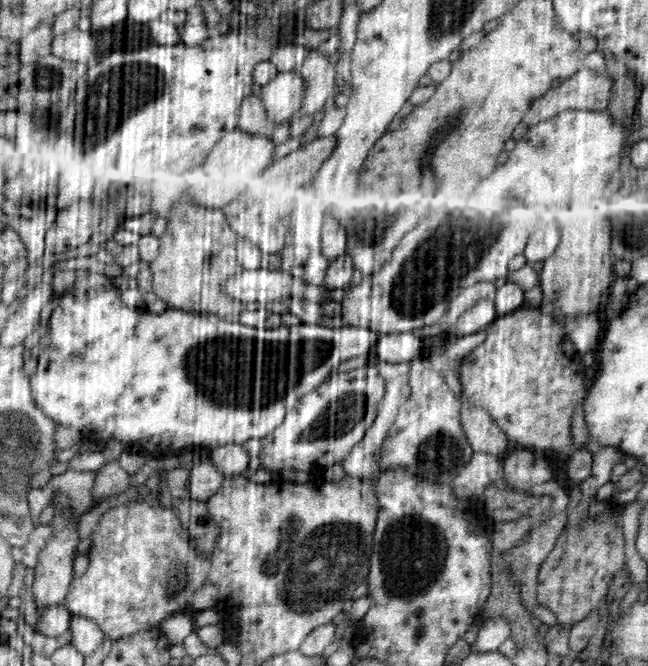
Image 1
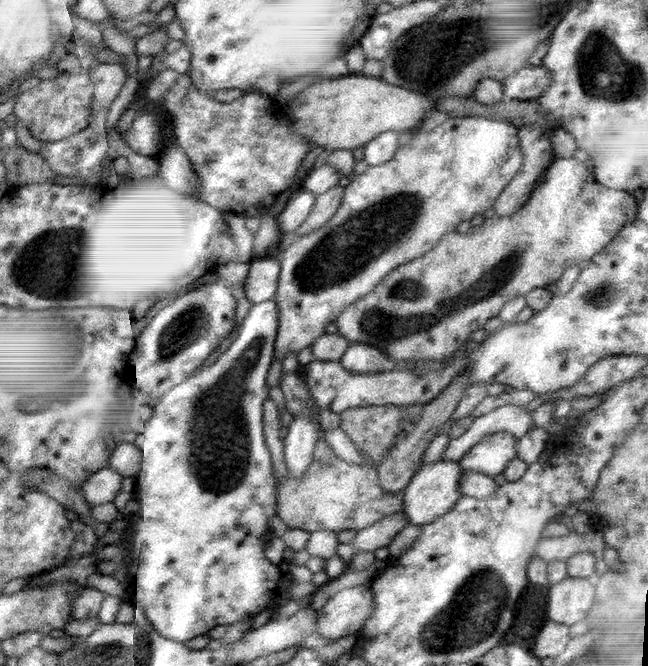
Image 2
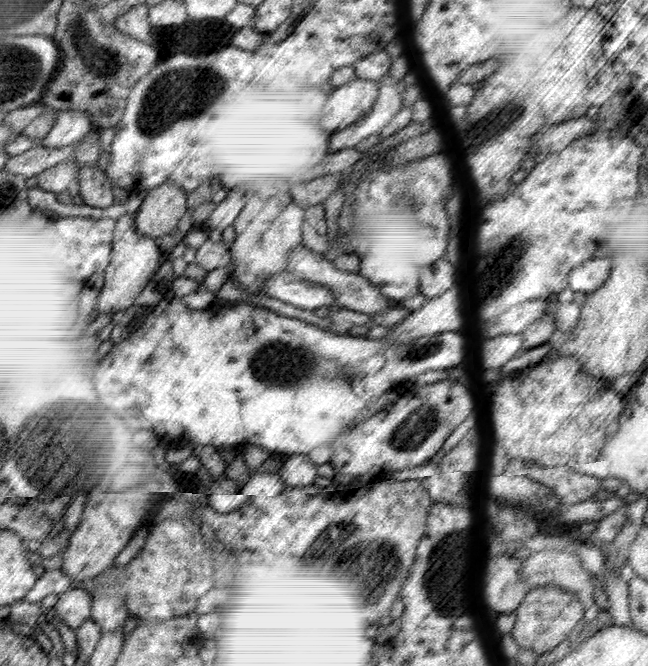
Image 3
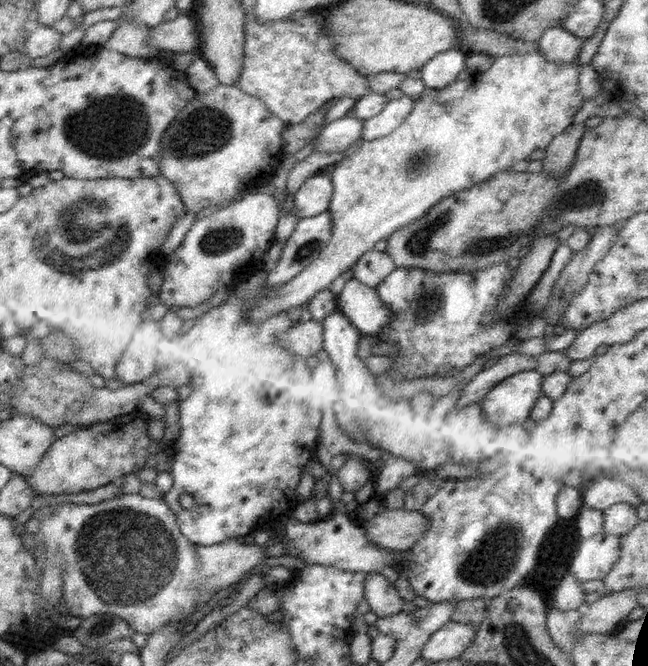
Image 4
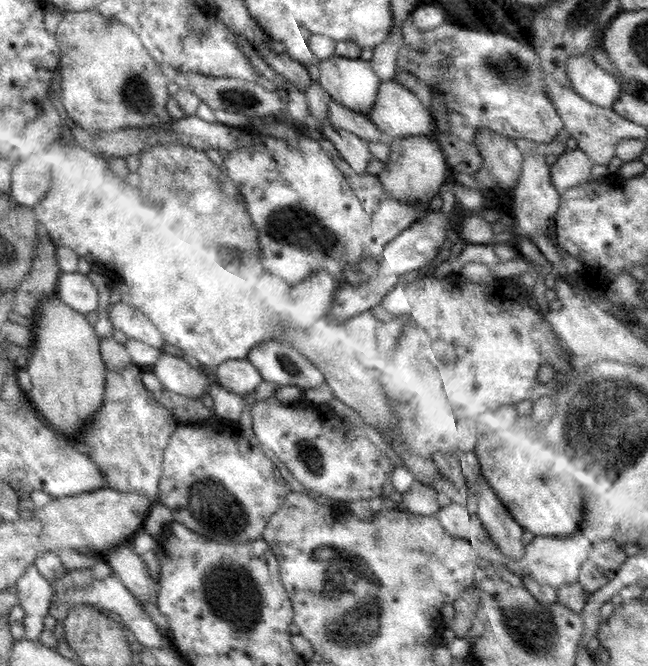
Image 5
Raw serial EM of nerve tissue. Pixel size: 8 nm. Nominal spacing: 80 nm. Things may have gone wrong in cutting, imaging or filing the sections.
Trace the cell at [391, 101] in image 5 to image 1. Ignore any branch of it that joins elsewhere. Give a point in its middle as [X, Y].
[237, 156]

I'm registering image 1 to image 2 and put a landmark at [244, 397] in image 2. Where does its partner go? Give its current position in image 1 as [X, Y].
[279, 348]

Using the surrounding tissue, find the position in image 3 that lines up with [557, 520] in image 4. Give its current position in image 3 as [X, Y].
[232, 46]

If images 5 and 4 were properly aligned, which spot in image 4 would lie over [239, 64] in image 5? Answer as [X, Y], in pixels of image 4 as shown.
[599, 300]

